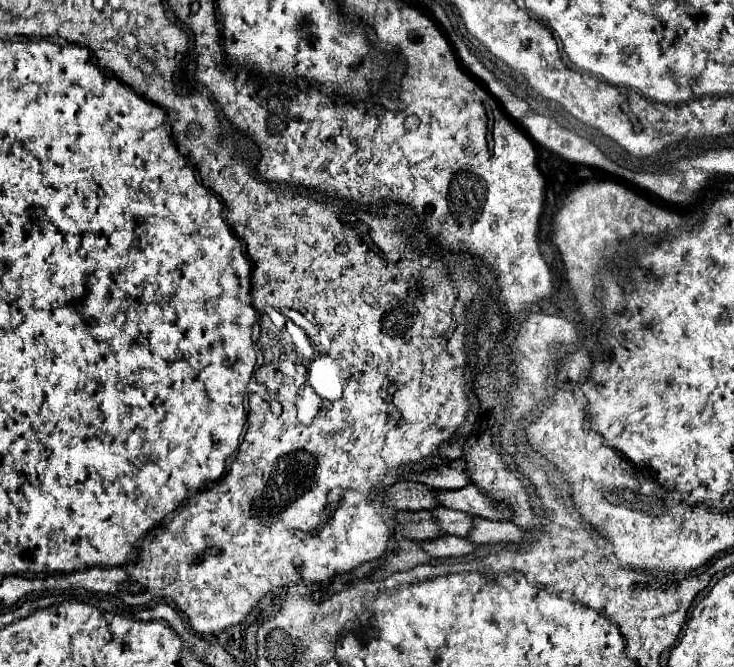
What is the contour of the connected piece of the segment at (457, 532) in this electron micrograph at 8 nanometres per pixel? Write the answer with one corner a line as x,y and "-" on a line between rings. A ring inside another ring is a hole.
439,506
439,508
433,508
433,516
445,534
467,538
471,528
473,528
473,516
467,512
459,512
459,510

